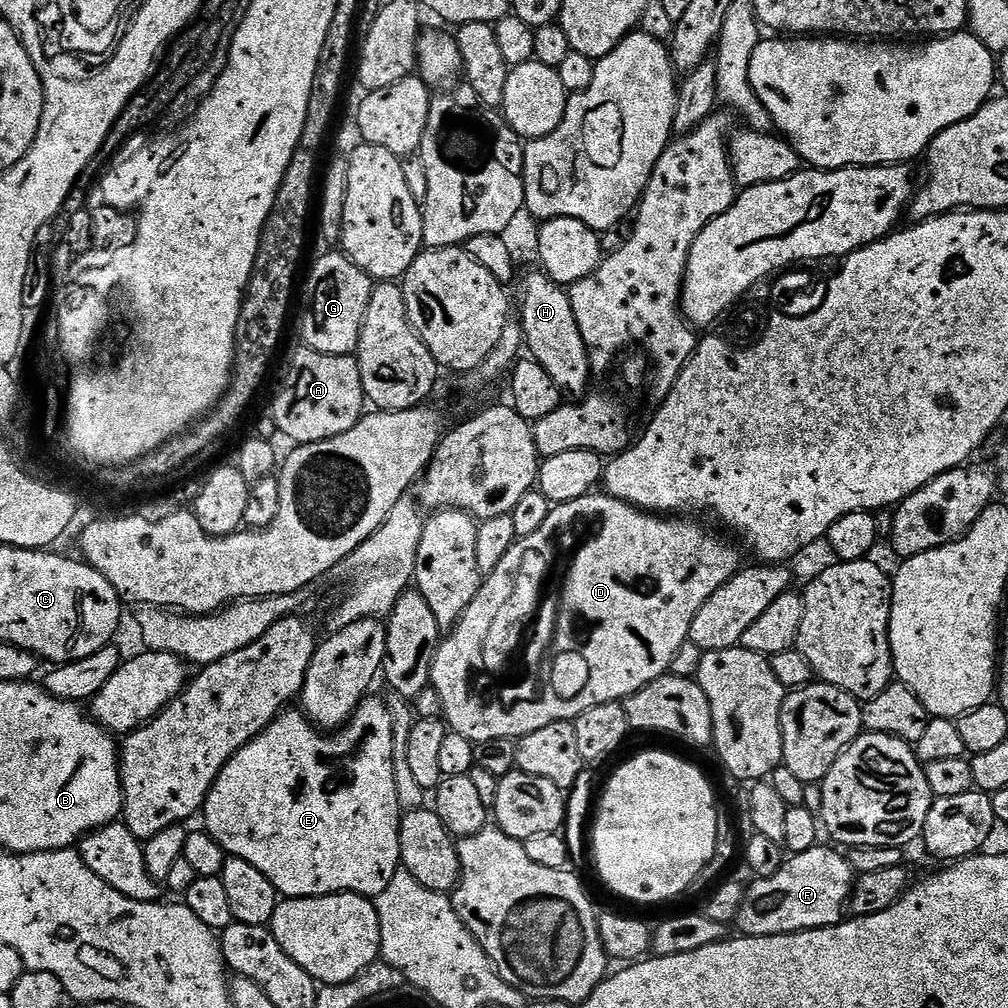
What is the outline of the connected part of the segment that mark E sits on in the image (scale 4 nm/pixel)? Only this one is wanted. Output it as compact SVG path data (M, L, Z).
M375 694L361 700L354 710L351 718L343 728L325 734L314 727L311 720L303 711L285 710L279 716L273 718L270 726L262 730L249 744L242 746L242 750L235 752L222 766L218 778L212 784L208 796L204 799L202 817L203 827L215 838L218 846L229 857L237 856L242 862L250 862L254 870L266 874L270 882L275 886L277 893L284 898L297 896L329 896L335 892L353 892L359 896L375 898L390 886L390 878L401 871L400 862L400 818L402 809L398 802L398 790L394 782L394 732L392 730L392 712L387 703L383 704Z

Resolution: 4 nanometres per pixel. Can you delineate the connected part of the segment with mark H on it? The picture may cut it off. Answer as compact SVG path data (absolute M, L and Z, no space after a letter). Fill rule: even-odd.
M543 271L532 272L520 284L520 317L518 317L520 331L524 334L524 342L531 359L540 363L542 370L554 378L554 386L558 386L561 397L580 398L585 395L584 387L588 384L590 369L588 366L588 351L582 342L582 334L578 334L578 322L574 322L574 310L570 306L567 291L556 284Z

